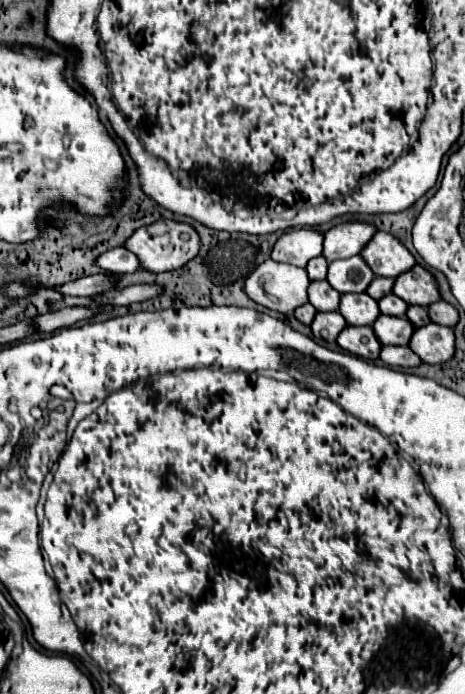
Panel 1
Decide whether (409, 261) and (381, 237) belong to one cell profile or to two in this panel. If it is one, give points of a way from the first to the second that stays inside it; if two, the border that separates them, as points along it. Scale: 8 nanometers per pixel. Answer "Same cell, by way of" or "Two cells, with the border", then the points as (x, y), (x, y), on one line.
Same cell, by way of (391, 255)

